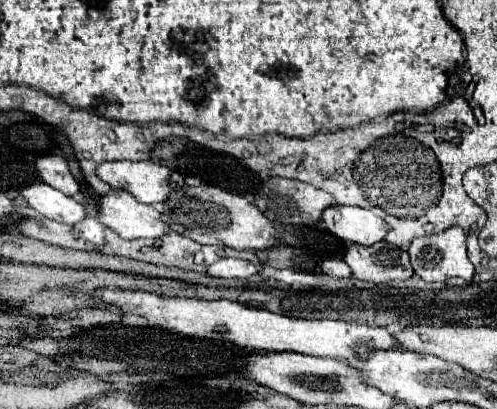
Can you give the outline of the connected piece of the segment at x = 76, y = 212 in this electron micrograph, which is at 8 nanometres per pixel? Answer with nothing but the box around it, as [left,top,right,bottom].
[19,183,85,225]

